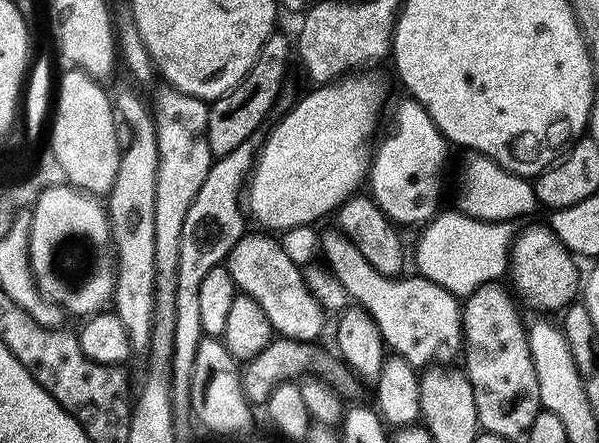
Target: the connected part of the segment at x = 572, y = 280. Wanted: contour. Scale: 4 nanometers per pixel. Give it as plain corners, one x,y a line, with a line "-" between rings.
532,225
515,234
509,250
510,278
525,303
538,311
559,312
573,302
580,287
575,256
552,233
549,226

